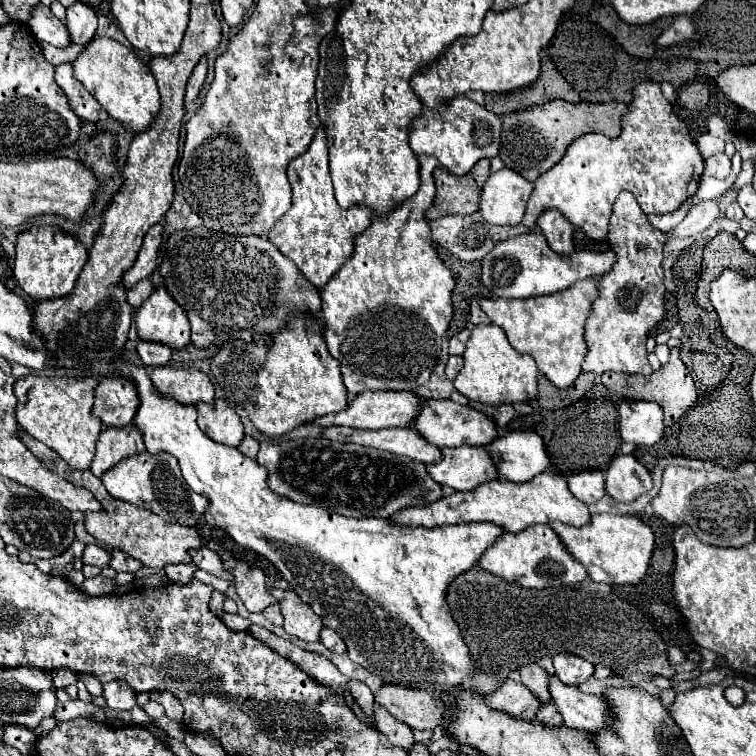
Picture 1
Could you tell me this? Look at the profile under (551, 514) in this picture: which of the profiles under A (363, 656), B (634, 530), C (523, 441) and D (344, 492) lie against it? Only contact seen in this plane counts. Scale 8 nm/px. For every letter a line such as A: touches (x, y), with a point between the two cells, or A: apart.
A: touches (445, 524)
B: touches (571, 525)
C: touches (523, 481)
D: touches (414, 504)

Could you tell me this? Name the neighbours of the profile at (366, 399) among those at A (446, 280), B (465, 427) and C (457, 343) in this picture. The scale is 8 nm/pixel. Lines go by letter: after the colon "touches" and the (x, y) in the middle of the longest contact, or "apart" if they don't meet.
A: touches (383, 390)
B: touches (416, 413)
C: apart

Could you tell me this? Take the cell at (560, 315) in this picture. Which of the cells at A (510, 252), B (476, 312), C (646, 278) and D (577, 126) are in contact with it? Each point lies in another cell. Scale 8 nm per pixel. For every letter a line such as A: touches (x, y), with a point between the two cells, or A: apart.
A: touches (544, 294)
B: touches (483, 311)
C: touches (585, 324)
D: apart

